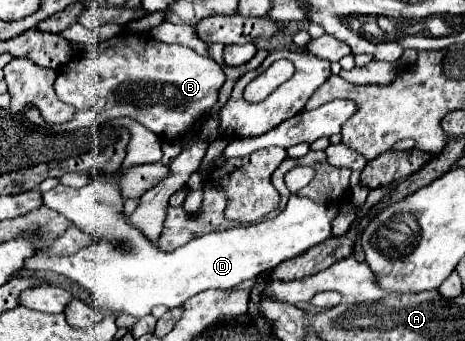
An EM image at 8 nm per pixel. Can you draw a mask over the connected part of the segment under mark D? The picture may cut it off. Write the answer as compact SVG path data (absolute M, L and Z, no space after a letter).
M129 117L113 119L109 125L114 125L114 121L131 133L127 154L118 174L105 177L101 183L89 183L83 189L57 185L43 195L45 205L61 211L79 229L95 235L95 241L75 255L51 255L49 247L45 247L33 253L33 257L25 263L27 269L55 271L83 285L101 311L125 311L129 315L143 317L157 305L165 305L169 309L179 307L201 291L233 289L243 281L255 279L263 271L277 267L281 261L297 257L331 237L331 221L341 213L341 205L315 203L311 199L291 195L287 207L277 217L263 219L261 223L247 227L207 233L171 253L163 253L121 215L123 197L119 189L119 178L123 171L135 165L161 160L161 141L155 133Z

